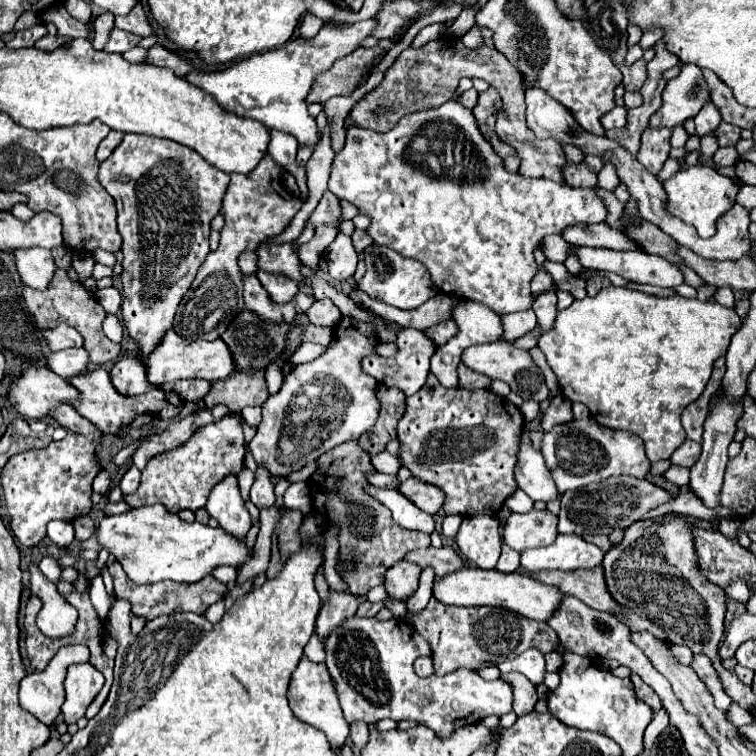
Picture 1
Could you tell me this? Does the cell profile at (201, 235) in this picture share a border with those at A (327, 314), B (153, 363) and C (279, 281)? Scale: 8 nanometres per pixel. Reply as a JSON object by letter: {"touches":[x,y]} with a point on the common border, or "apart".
{"A":"apart","B":{"touches":[155,344]},"C":"apart"}

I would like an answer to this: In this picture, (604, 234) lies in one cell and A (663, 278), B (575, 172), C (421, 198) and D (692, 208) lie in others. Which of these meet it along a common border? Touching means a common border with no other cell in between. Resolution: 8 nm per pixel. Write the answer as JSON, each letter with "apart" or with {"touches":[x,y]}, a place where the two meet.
{"A":{"touches":[592,246]},"B":"apart","C":{"touches":[581,223]},"D":"apart"}

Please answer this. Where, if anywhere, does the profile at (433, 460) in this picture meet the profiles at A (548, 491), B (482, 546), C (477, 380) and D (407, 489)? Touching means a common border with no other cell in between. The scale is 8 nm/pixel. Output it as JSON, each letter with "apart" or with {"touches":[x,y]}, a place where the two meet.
{"A":{"touches":[516,457]},"B":{"touches":[481,513]},"C":{"touches":[473,389]},"D":{"touches":[433,486]}}

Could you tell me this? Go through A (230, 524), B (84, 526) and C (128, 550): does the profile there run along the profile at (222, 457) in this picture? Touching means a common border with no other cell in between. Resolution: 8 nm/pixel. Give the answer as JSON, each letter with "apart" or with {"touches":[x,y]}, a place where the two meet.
{"A":{"touches":[216,484]},"B":"apart","C":{"touches":[156,503]}}

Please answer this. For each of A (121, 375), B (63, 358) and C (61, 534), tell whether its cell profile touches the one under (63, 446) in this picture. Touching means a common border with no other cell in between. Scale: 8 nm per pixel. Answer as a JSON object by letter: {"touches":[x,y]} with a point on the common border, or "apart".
{"A":"apart","B":"apart","C":{"touches":[51,521]}}

